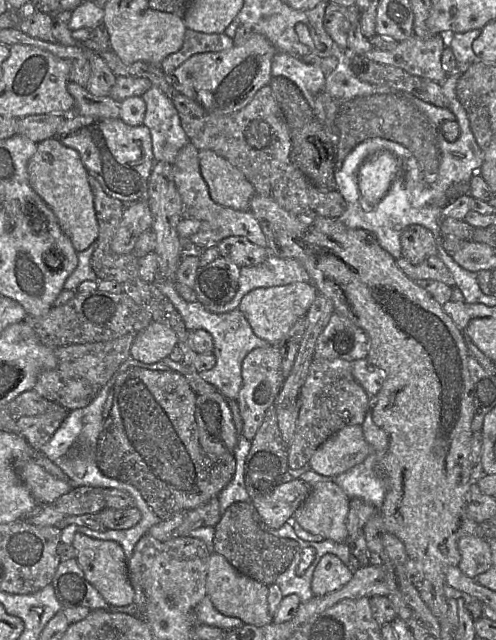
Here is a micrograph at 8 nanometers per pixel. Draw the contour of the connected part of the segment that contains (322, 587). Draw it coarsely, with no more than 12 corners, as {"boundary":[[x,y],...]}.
{"boundary":[[333,554],[317,564],[311,589],[316,597],[346,585],[352,571]]}

